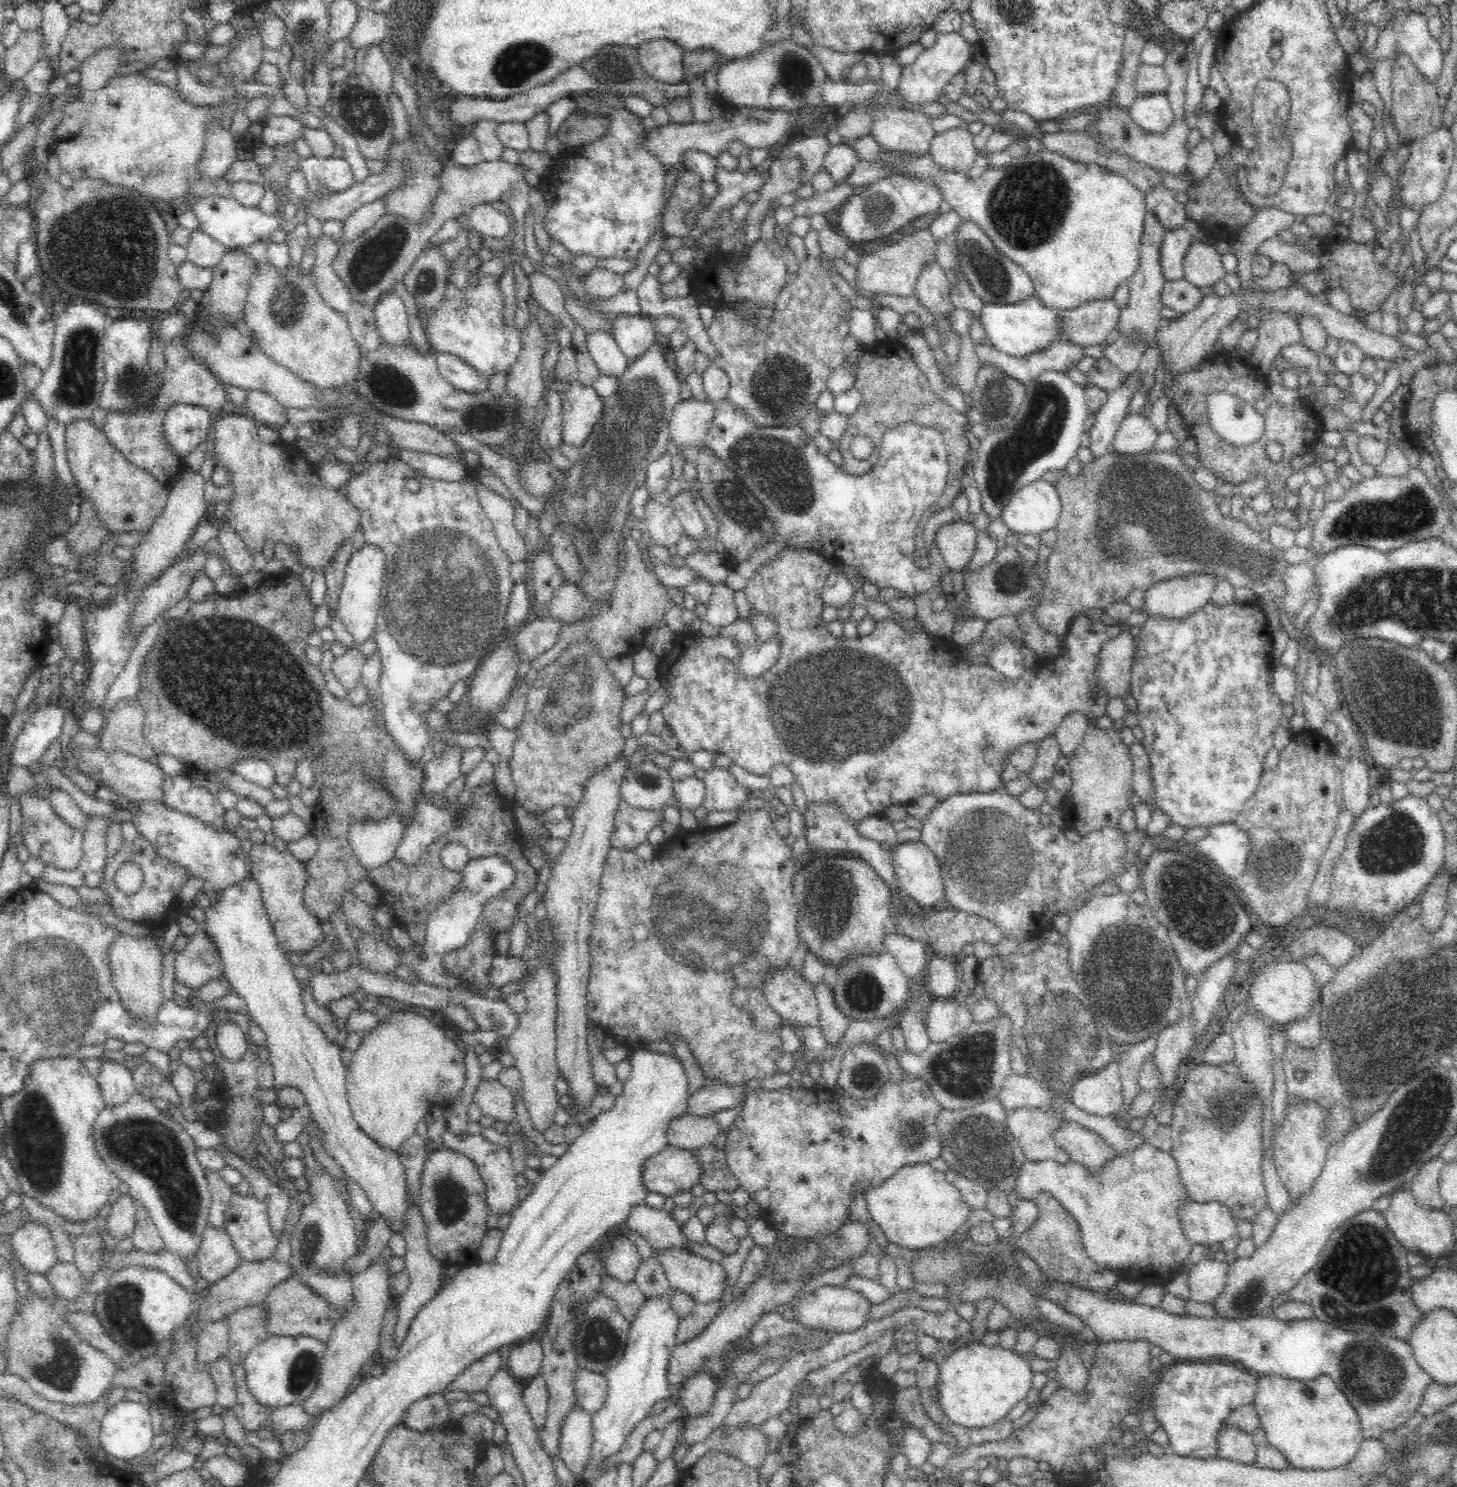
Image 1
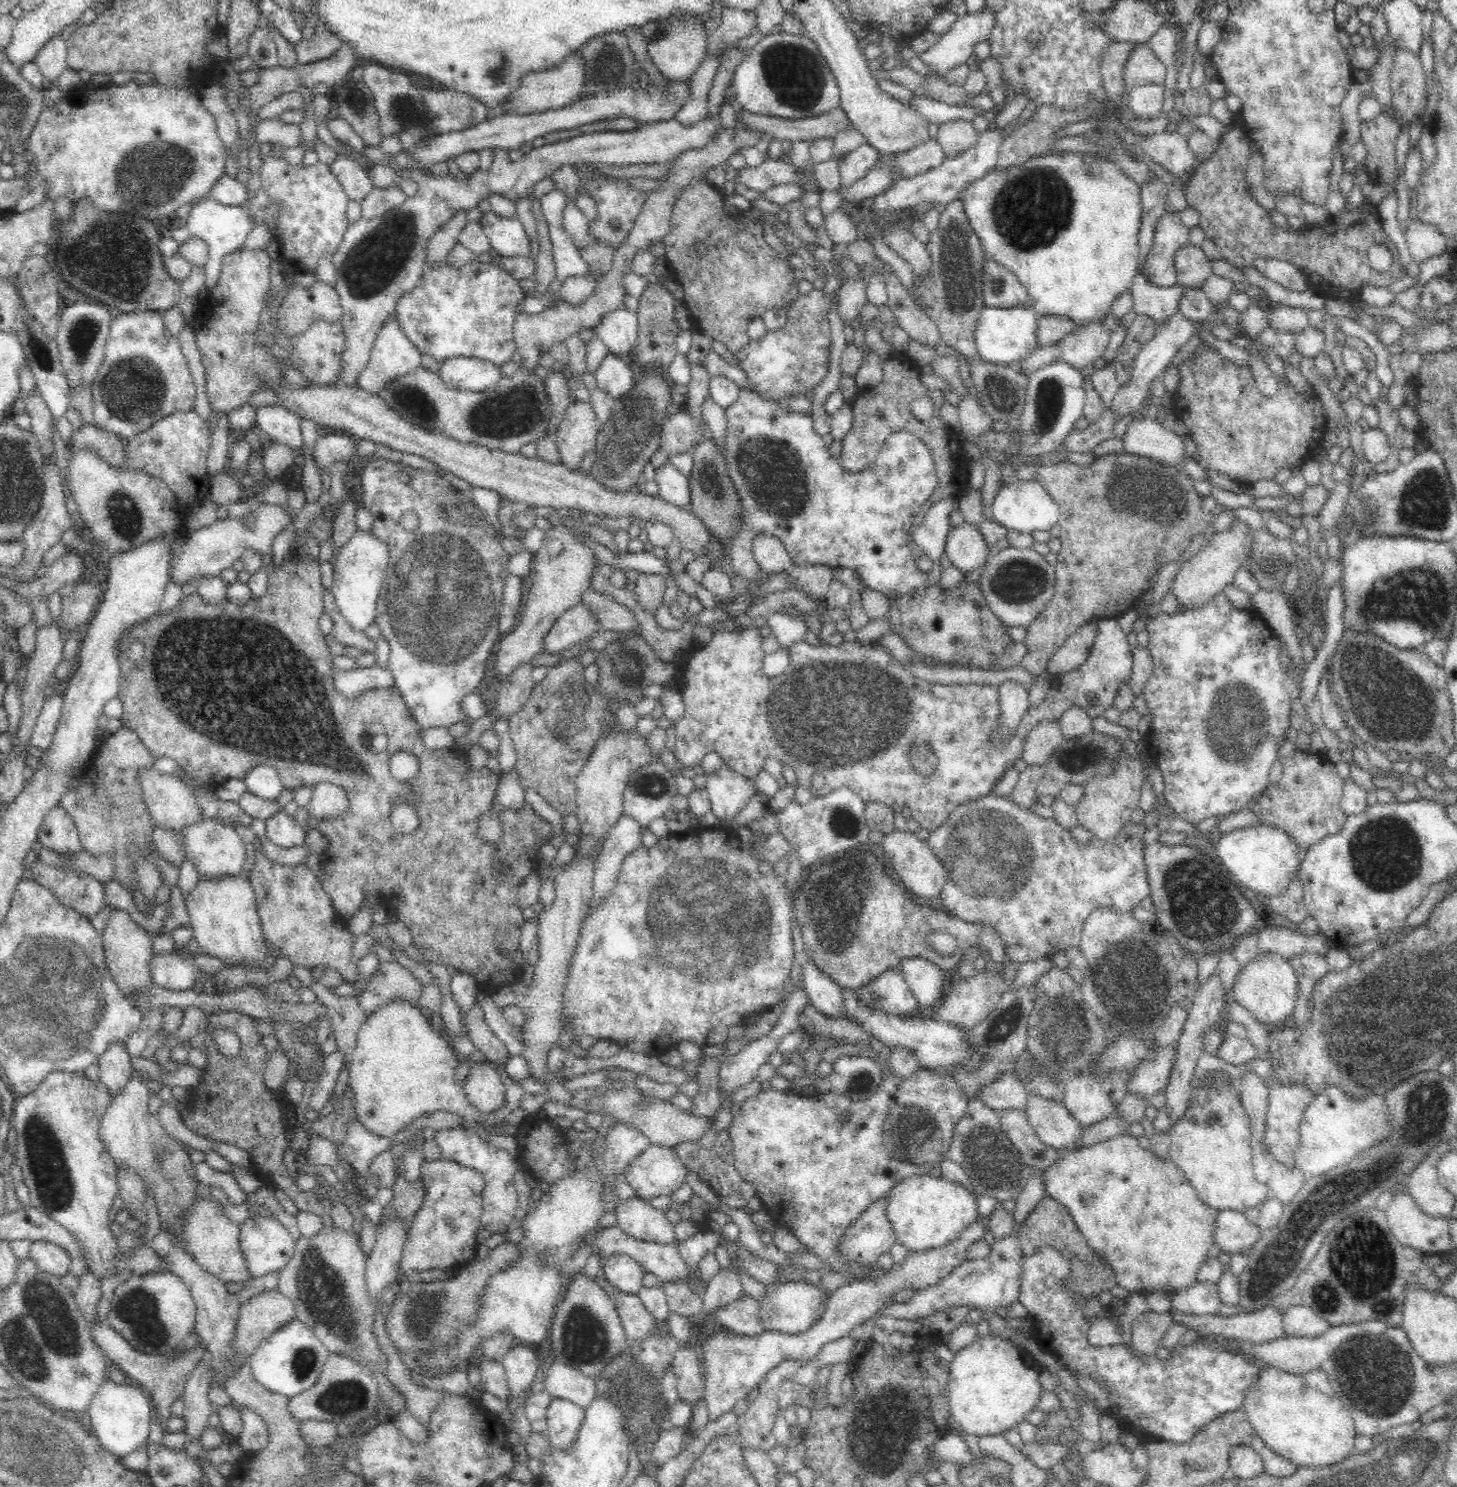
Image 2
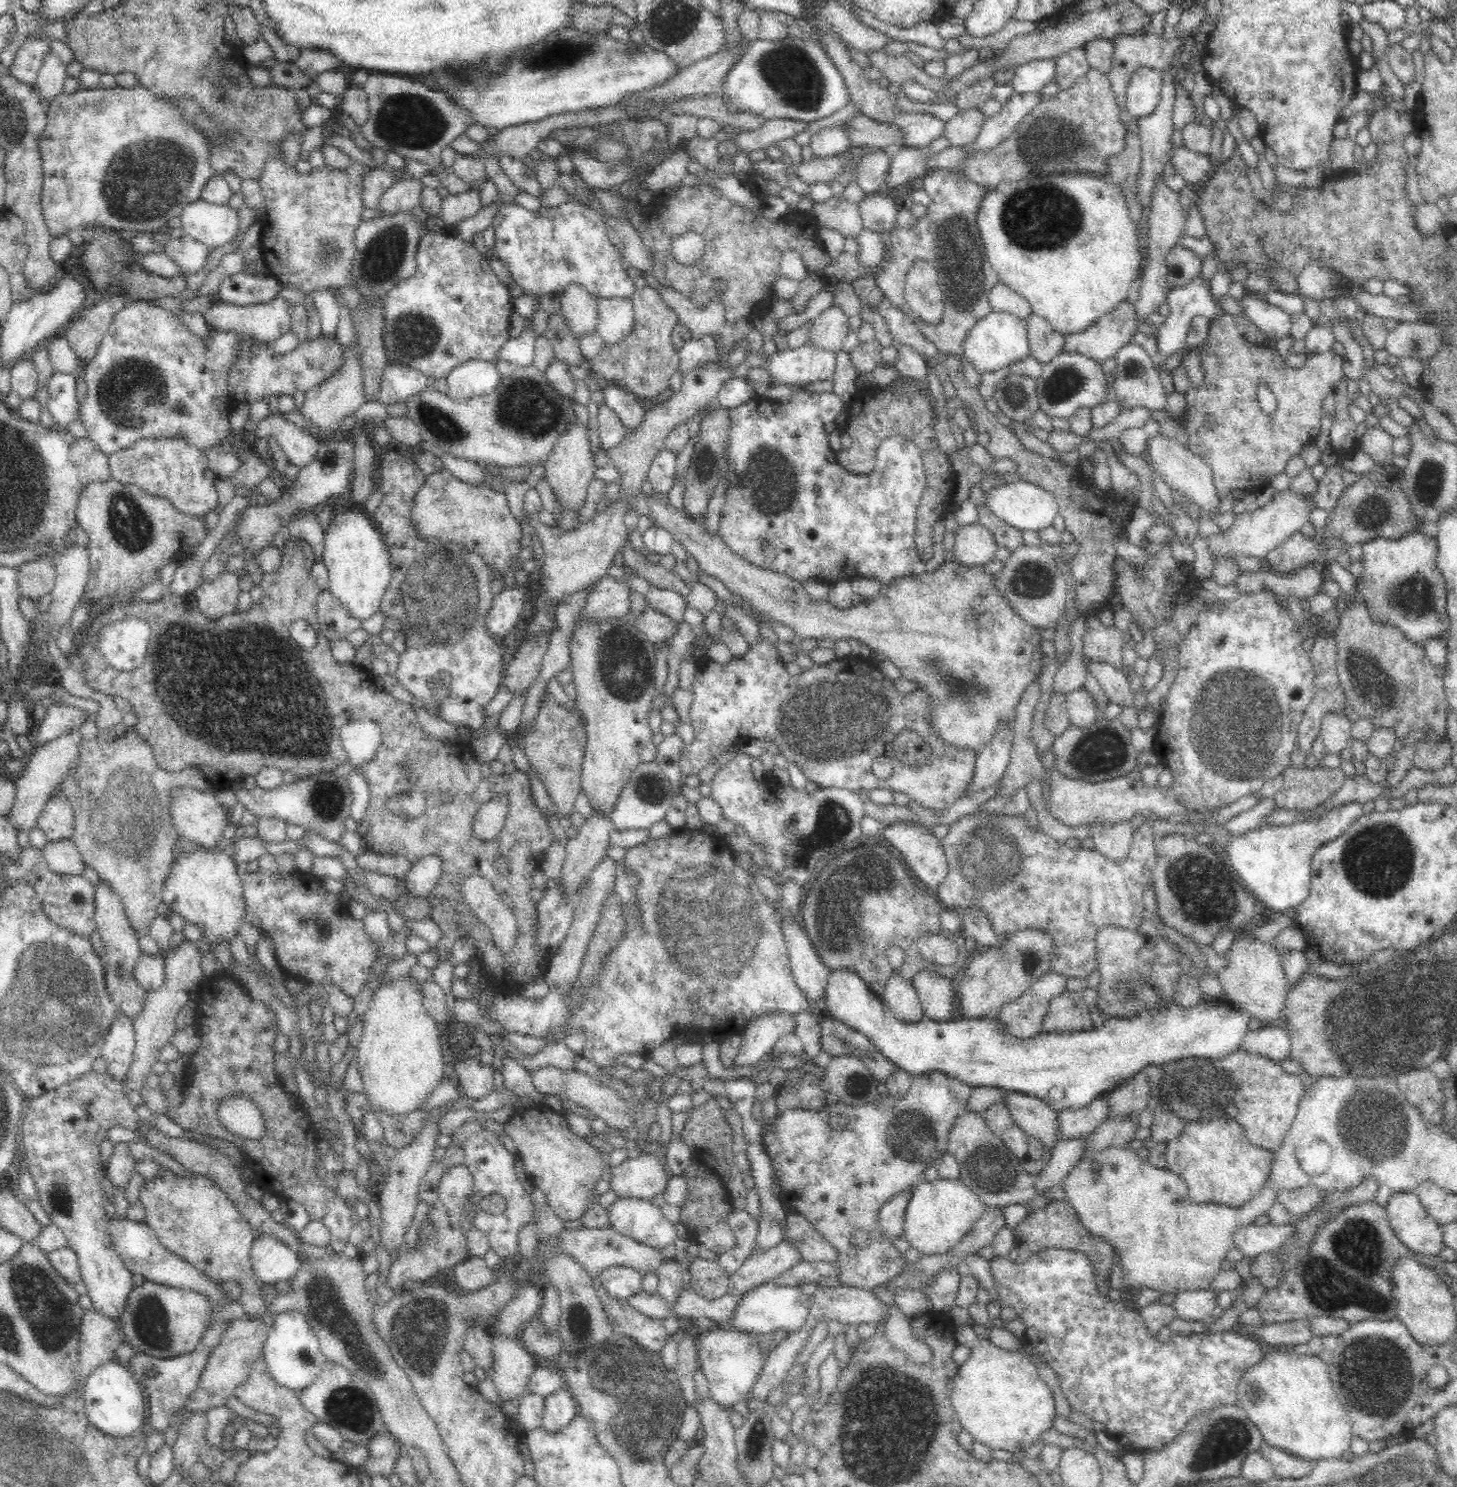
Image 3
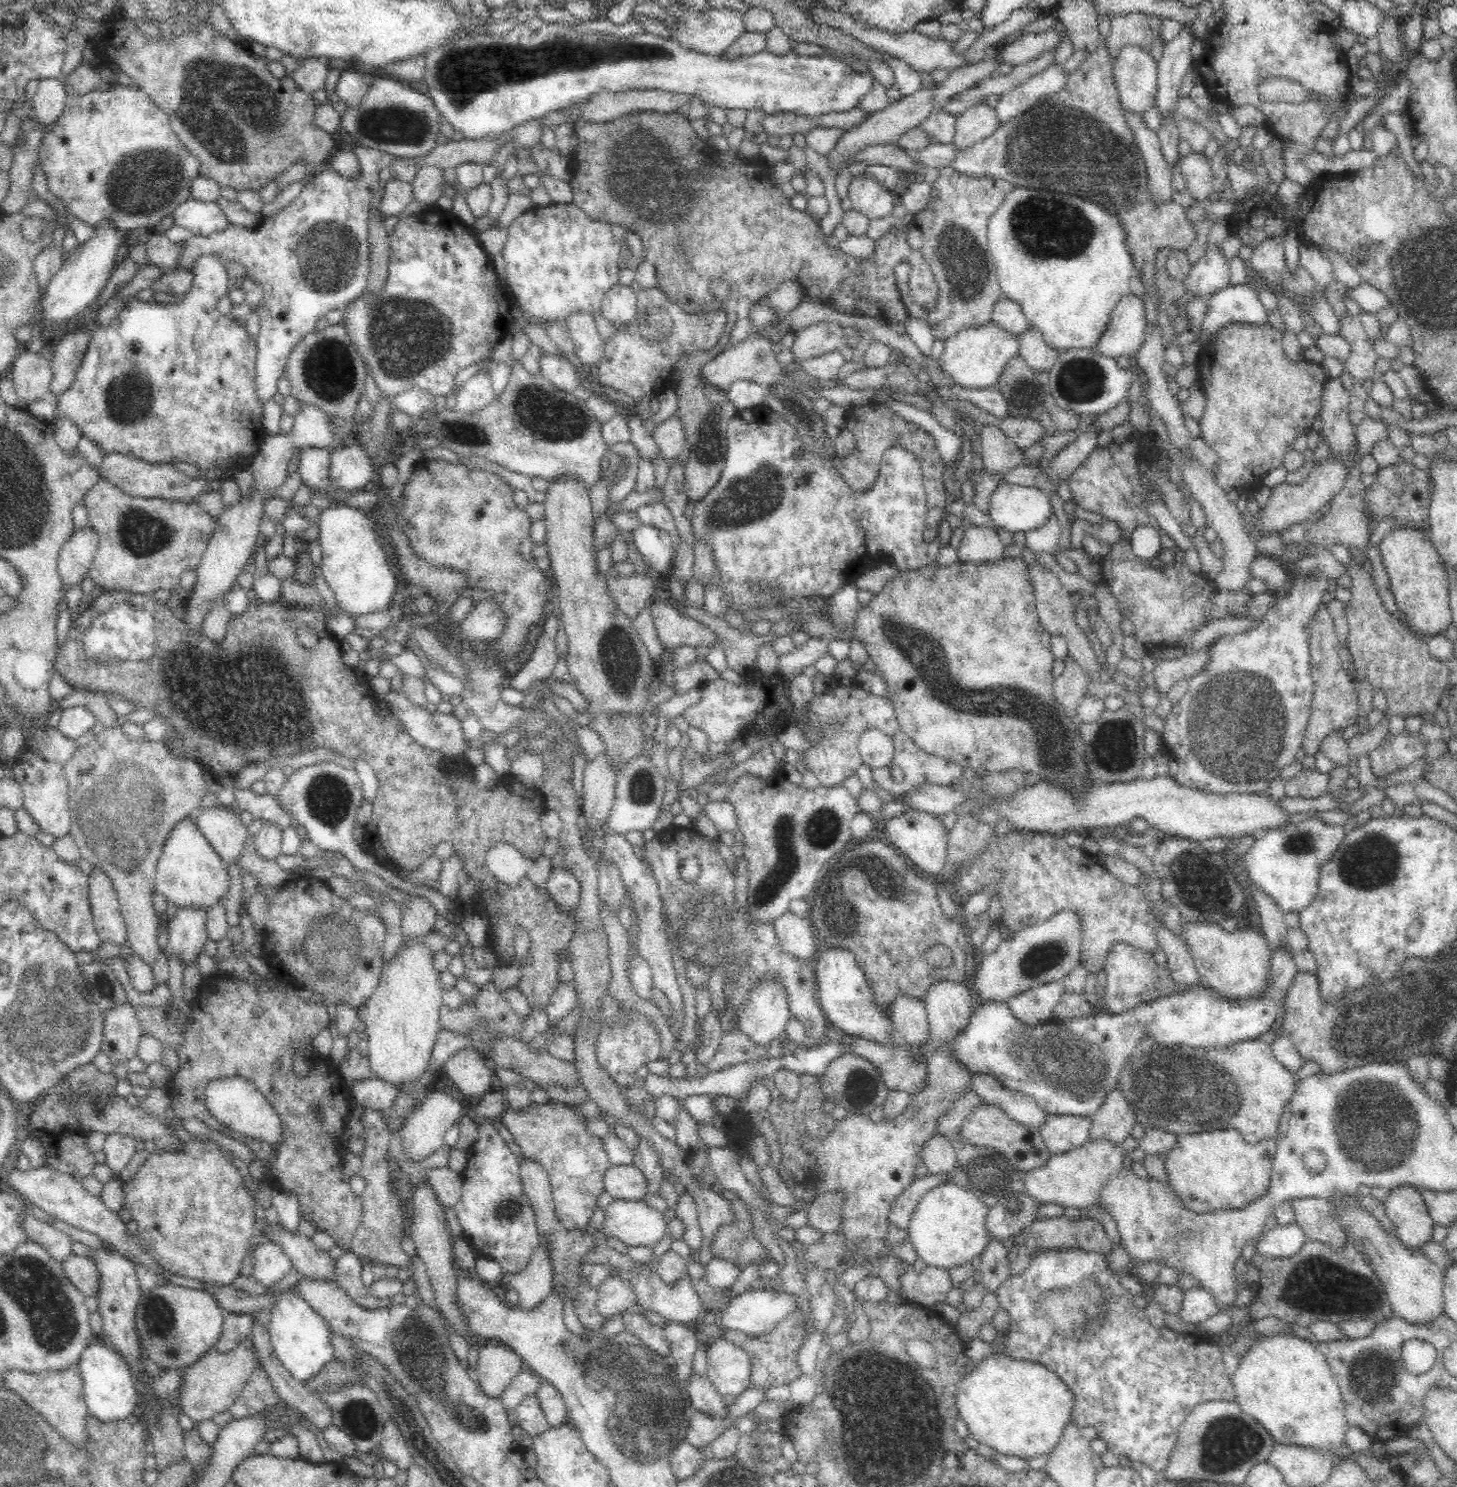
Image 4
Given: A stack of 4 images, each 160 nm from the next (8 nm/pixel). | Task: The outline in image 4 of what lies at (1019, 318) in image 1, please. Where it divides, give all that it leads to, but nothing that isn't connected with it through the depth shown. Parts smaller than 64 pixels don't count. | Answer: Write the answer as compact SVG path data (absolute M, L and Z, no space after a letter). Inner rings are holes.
M990 322L982 328L968 328L958 332L957 336L950 338L945 342L945 348L938 359L940 370L946 374L952 381L953 385L966 388L967 390L990 390L996 388L1000 376L1003 374L1006 364L1019 354L1019 342L1010 332L999 328L996 324Z

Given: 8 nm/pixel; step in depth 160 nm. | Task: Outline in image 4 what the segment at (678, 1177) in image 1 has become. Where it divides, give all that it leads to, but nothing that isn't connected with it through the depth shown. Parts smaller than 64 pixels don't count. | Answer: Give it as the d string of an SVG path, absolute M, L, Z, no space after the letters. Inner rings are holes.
M612 1165L603 1175L603 1189L614 1201L642 1201L646 1192L646 1179L634 1165Z

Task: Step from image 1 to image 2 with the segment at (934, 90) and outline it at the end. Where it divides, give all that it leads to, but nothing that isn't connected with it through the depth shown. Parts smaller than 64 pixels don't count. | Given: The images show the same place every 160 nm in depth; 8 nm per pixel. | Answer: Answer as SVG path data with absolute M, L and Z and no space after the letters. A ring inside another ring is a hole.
M984 5L980 10L957 19L936 45L920 53L918 58L933 70L933 76L943 76L946 70L966 62L978 42L989 40L996 13L997 8Z

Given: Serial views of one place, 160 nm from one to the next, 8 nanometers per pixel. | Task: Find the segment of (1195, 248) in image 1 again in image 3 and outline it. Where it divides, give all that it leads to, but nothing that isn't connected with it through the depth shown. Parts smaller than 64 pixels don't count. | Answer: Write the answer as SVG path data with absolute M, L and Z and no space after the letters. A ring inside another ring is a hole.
M1178 244L1170 248L1166 254L1166 278L1173 288L1184 286L1201 274L1204 258Z

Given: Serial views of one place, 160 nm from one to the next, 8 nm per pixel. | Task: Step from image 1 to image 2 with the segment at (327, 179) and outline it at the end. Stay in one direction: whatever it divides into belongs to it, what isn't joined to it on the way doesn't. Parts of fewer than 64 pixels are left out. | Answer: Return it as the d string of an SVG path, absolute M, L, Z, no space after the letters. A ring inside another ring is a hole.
M339 155L331 164L331 169L337 174L350 200L361 203L376 187L371 179L370 169L353 158Z

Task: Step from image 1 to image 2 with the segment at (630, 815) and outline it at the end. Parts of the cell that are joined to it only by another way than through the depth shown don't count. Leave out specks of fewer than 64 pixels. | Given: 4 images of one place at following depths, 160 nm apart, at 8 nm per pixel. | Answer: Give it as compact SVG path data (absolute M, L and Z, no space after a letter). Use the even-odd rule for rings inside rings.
M623 815L620 816L618 822L616 822L614 827L607 833L604 846L600 848L599 855L597 856L593 877L592 898L590 898L590 902L588 902L586 912L582 914L582 920L580 920L581 930L585 920L603 903L603 900L606 900L611 895L614 887L618 884L618 876L620 874L624 858L630 854L632 850L635 850L642 845L642 830L643 828L638 825L638 822L635 822L632 818Z

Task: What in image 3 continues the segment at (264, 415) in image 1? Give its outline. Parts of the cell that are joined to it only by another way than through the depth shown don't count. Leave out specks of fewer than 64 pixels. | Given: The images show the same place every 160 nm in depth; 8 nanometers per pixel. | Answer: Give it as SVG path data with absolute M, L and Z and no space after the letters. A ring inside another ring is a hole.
M269 415L254 422L251 439L263 442L266 436L276 438L278 445L288 457L290 467L296 470L304 470L306 466L310 466L316 460L320 450L320 442L284 417Z

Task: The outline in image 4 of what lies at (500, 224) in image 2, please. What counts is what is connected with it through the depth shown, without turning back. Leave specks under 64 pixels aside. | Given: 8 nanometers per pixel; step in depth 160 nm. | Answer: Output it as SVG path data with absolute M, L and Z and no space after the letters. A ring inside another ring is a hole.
M571 202L566 204L556 204L548 206L534 206L530 210L526 210L524 214L518 216L508 226L509 233L506 239L505 245L503 246L503 257L504 257L504 277L507 282L509 289L509 297L515 300L519 304L523 314L528 314L528 317L534 317L538 320L544 320L543 325L547 326L554 324L554 322L566 321L574 313L589 314L591 318L597 317L602 314L601 302L609 288L612 288L614 284L618 283L618 271L619 271L619 259L620 259L620 245L616 242L616 238L610 231L610 223L606 221L597 221L578 208L578 205L574 205Z

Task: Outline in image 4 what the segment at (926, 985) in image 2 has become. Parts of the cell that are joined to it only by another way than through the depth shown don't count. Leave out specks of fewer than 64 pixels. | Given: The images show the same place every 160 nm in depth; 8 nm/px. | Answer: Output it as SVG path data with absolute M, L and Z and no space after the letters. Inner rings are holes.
M944 981L931 985L923 1003L929 1026L928 1082L926 1082L926 1088L912 1097L910 1106L898 1118L887 1121L882 1118L879 1121L872 1121L866 1115L846 1116L836 1123L833 1131L826 1138L818 1141L818 1139L808 1137L803 1140L803 1147L811 1150L817 1160L814 1178L806 1184L816 1184L820 1193L841 1190L847 1196L842 1207L841 1229L838 1230L838 1233L845 1234L847 1240L862 1240L864 1242L866 1247L859 1252L857 1256L858 1263L864 1262L864 1260L874 1260L876 1256L893 1254L890 1248L886 1246L886 1220L888 1220L892 1203L912 1182L912 1170L919 1163L918 1152L920 1152L920 1146L935 1133L936 1118L942 1116L942 1112L958 1099L958 1096L964 1090L970 1090L972 1073L965 1067L965 1064L962 1064L953 1056L953 1042L968 1026L972 1018L977 1006L975 993L968 989L964 982ZM913 1266L902 1278L902 1289L906 1291L907 1301L931 1307L944 1302L951 1291L949 1270L926 1267L924 1272L916 1273Z

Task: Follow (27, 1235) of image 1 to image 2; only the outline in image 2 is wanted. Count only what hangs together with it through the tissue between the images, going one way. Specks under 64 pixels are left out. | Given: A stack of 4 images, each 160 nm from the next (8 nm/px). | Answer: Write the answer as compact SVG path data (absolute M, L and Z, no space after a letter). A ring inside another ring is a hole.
M48 1241L33 1242L28 1255L42 1271L60 1278L69 1272L73 1260L65 1248Z

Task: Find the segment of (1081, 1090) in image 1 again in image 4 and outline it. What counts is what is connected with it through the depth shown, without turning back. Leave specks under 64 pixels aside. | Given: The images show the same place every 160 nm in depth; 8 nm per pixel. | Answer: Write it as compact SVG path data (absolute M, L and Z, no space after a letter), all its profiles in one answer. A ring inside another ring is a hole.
M1047 1115L1039 1131L1050 1156L1061 1155L1086 1144L1090 1120L1090 1117L1082 1116Z

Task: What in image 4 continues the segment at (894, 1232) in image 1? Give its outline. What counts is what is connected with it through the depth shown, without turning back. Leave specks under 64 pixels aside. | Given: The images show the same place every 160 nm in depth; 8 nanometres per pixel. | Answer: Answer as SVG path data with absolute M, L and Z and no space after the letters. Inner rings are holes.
M952 1182L930 1189L917 1204L907 1228L918 1256L926 1267L950 1270L981 1256L993 1239L986 1228L989 1211L981 1198Z

